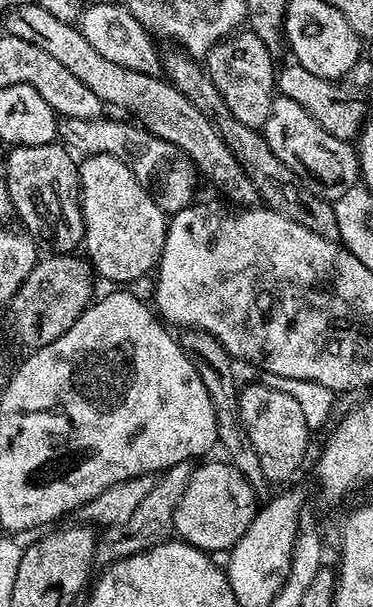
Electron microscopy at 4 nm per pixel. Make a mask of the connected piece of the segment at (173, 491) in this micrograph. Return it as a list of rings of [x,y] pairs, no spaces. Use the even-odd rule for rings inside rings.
[[[183,462],[174,464],[170,469],[163,471],[156,478],[154,488],[150,488],[146,500],[142,500],[142,504],[138,504],[134,516],[130,516],[130,520],[126,520],[126,524],[103,527],[96,540],[96,562],[111,564],[126,556],[134,556],[143,550],[153,550],[157,544],[165,541],[173,533],[172,517],[182,500],[182,492],[186,492],[186,484],[190,484],[193,469],[192,462]]]

